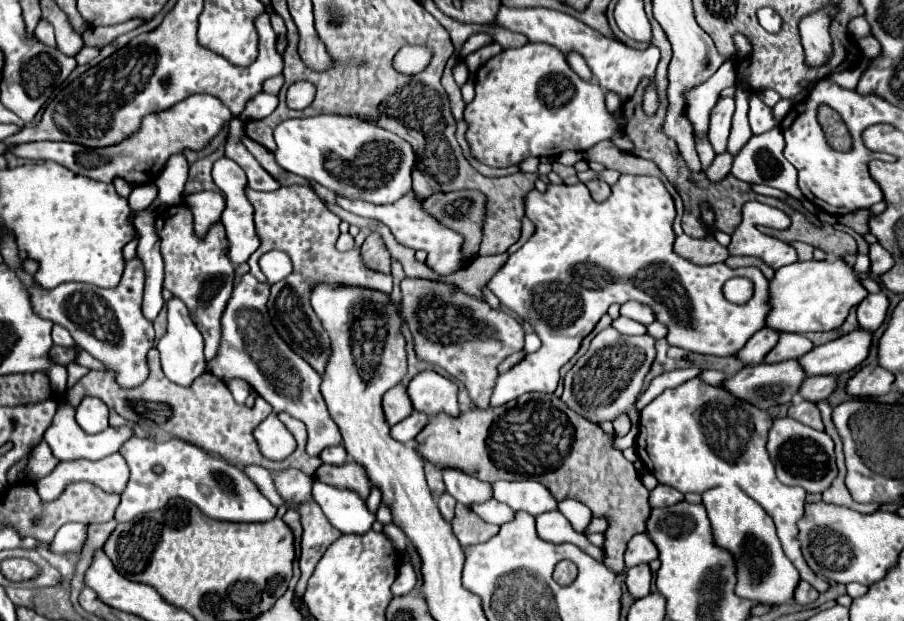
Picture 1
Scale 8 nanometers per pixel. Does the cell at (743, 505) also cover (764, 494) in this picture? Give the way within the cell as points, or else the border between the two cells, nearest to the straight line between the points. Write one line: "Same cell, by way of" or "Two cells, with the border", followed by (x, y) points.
Two cells, with the border (702, 495), (707, 490), (722, 485), (737, 485), (739, 488), (742, 488), (773, 519), (783, 552), (796, 568)

